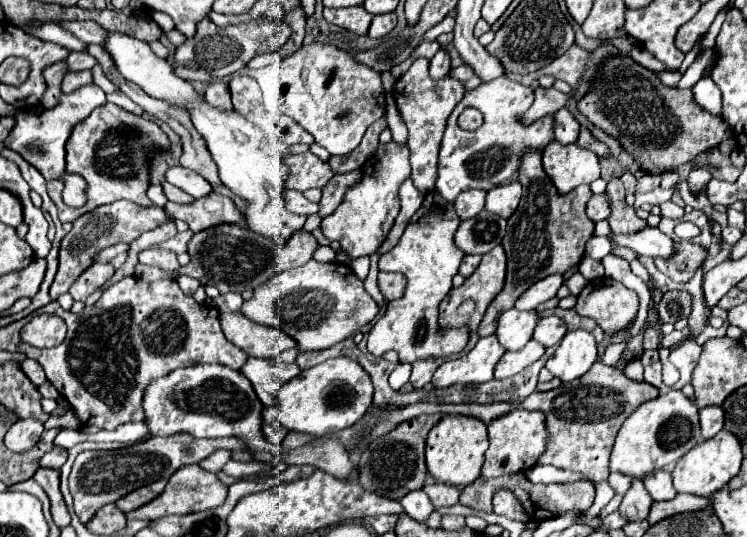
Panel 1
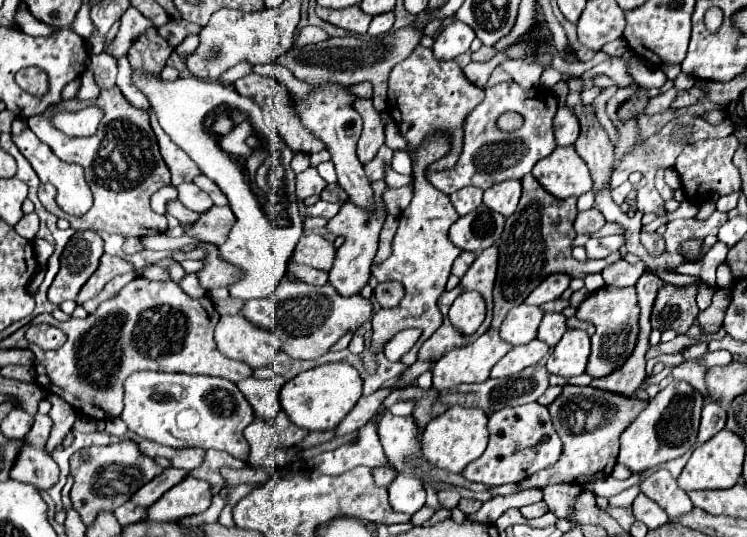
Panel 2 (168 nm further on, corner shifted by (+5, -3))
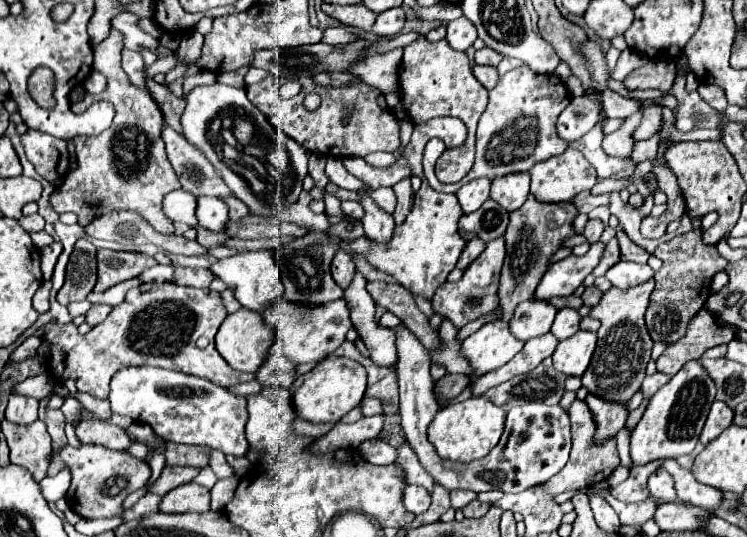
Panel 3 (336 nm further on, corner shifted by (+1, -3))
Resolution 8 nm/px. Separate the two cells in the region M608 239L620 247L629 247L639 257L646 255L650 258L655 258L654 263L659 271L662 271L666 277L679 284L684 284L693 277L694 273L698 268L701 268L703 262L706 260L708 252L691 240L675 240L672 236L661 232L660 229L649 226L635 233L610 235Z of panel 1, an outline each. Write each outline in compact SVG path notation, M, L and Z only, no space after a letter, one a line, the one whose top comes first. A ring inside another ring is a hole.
M649 226L635 233L610 235L608 239L620 247L629 247L639 257L669 258L675 252L675 238Z
M691 240L674 242L675 252L669 258L655 258L654 263L666 277L679 284L688 282L701 268L707 257L707 250Z

